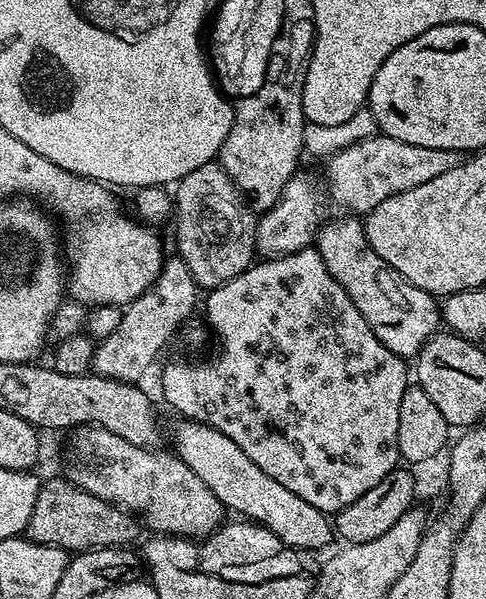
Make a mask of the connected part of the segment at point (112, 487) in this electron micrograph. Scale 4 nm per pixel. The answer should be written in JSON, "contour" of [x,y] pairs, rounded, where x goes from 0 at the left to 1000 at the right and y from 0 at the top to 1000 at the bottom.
{"contour":[[[156,711],[144,720],[142,730],[146,733],[130,758],[132,786],[128,785],[138,803],[276,858],[300,883],[305,878],[321,893],[416,902],[449,885],[461,870],[463,846],[451,840],[447,828],[438,828],[438,821],[422,815],[422,801],[414,801],[414,795],[405,795],[358,756],[333,758],[333,750],[327,748],[265,741],[265,735],[249,735],[249,728],[233,728],[233,721],[206,711]]]}

